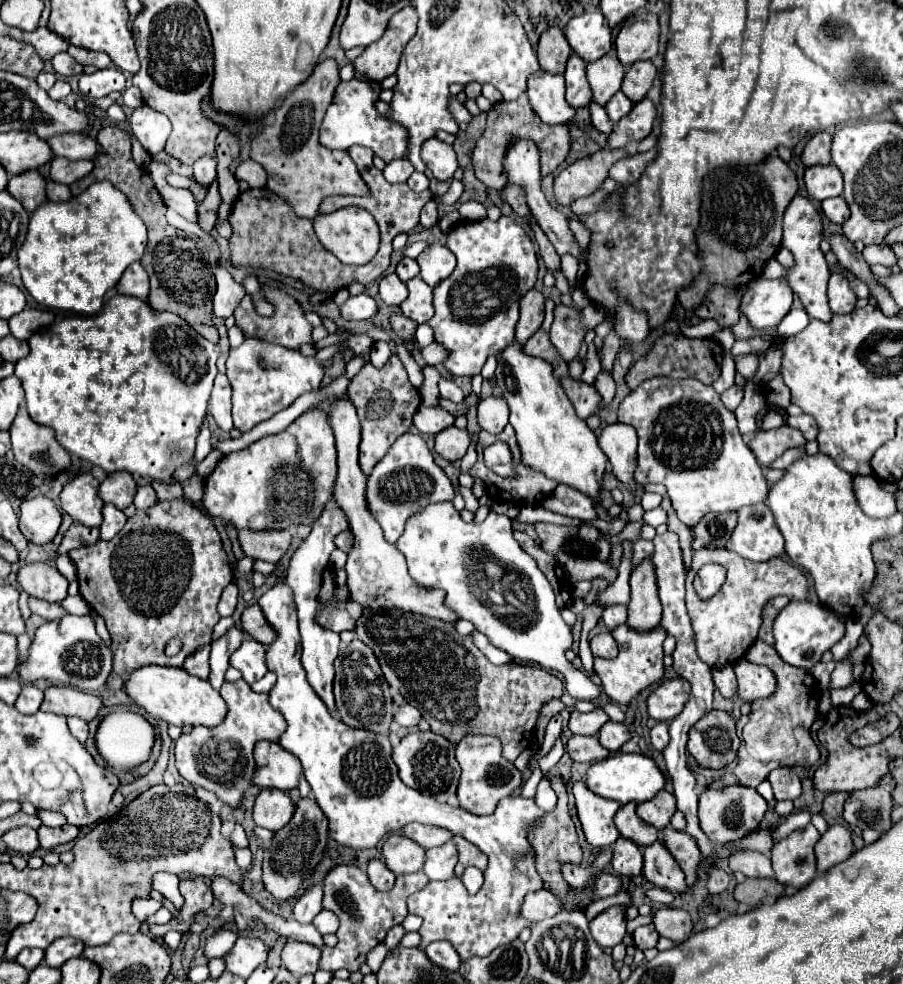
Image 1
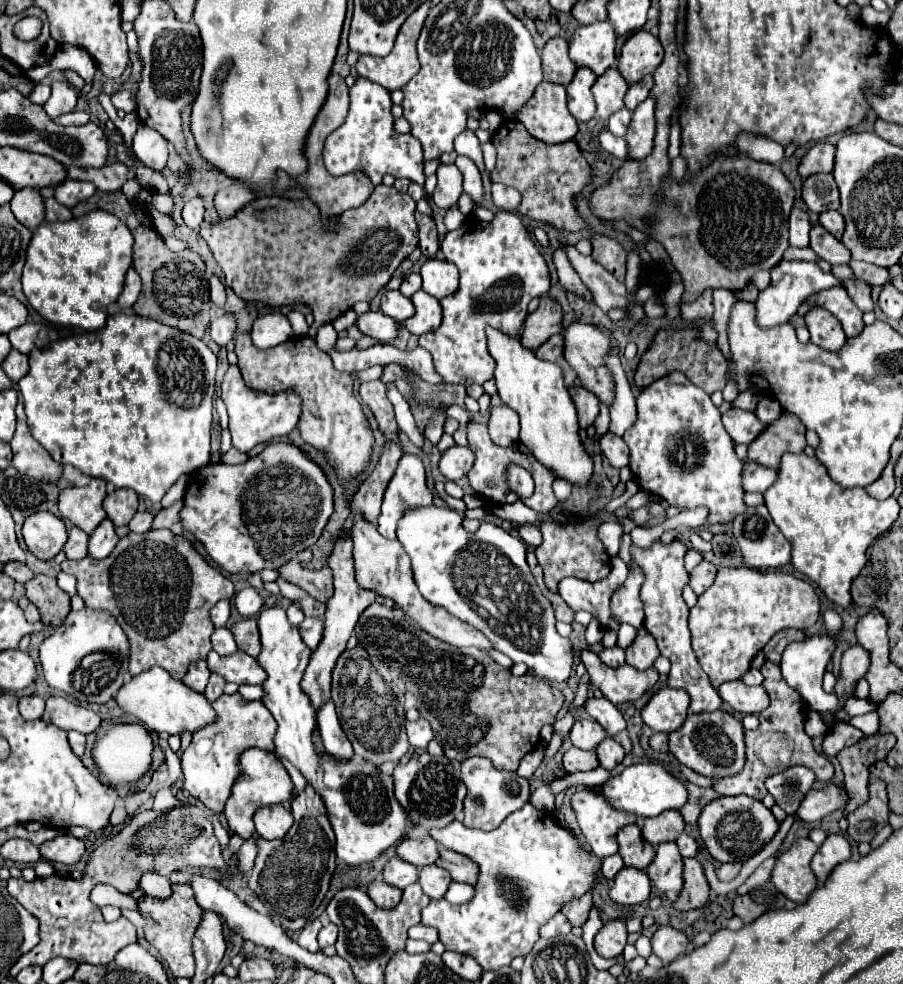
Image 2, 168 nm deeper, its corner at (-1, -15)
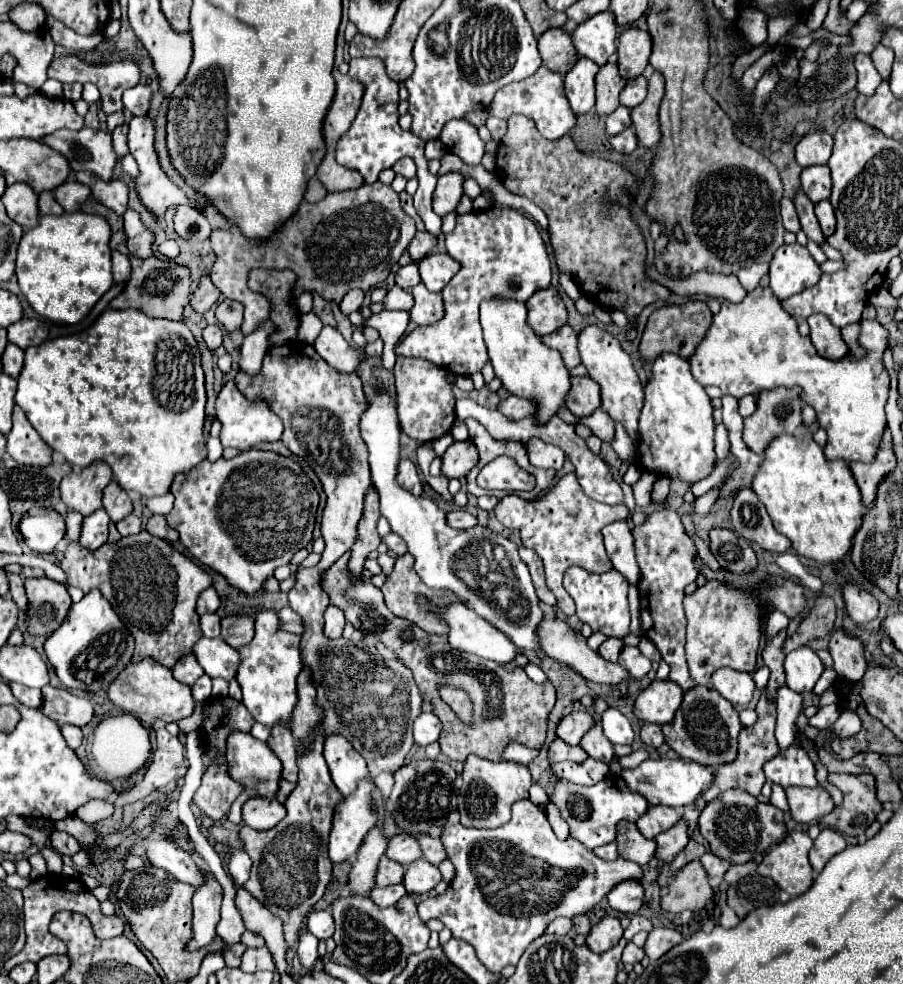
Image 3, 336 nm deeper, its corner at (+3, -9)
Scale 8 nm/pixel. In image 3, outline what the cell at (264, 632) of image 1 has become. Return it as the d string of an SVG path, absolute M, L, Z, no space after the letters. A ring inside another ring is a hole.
M228 616L222 618L222 640L232 648L246 646L254 638L254 618L252 616Z

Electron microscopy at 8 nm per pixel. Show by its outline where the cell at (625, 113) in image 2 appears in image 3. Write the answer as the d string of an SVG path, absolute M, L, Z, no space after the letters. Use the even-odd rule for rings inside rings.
M618 106L618 108L606 118L606 130L608 130L610 136L626 130L630 124L632 124L632 122L630 122L630 108L626 108L626 106Z

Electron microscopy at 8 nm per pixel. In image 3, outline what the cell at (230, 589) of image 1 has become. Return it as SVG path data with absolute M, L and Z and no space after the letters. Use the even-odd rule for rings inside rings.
M206 588L200 596L198 596L198 604L196 604L196 612L198 614L208 614L208 612L216 612L220 608L220 596L214 588Z

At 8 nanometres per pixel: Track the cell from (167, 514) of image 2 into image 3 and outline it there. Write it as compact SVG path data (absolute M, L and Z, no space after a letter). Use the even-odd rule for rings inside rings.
M154 514L150 516L150 520L146 522L146 530L154 536L160 536L160 538L170 538L170 542L176 542L176 538L172 540L170 536L170 526L166 522L166 516L160 516L160 514Z

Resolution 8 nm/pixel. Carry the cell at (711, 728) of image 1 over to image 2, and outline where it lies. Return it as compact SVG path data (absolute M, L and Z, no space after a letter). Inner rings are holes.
M698 712L688 714L686 722L668 734L670 736L670 754L676 756L676 760L690 770L708 776L708 778L726 778L734 776L744 768L746 762L746 746L744 746L744 726L742 722L724 712Z

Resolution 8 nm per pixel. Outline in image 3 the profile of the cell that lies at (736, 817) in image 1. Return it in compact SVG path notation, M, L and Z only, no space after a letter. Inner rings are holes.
M732 788L708 802L698 818L698 826L700 834L710 844L710 852L732 864L746 864L748 860L754 860L786 834L782 810L772 804L762 804L758 798L740 788Z

